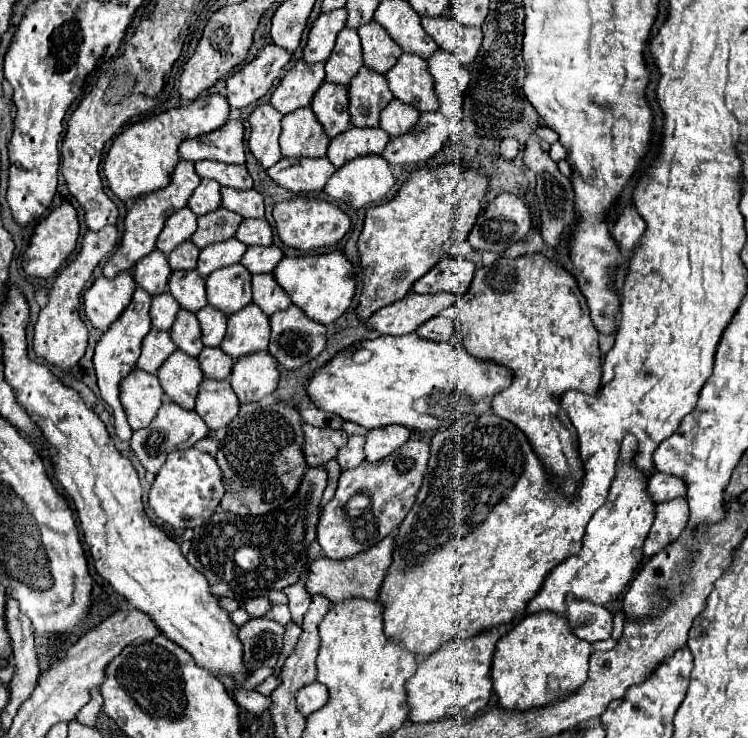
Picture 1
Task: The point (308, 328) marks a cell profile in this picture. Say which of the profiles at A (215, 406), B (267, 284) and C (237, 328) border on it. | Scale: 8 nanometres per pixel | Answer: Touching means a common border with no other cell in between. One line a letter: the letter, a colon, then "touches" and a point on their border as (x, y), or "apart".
A: apart
B: touches (281, 309)
C: touches (270, 333)

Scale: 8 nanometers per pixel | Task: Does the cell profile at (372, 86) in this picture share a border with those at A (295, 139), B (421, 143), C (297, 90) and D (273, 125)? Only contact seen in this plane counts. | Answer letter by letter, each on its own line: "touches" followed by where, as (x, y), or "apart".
A: apart
B: apart
C: apart
D: apart

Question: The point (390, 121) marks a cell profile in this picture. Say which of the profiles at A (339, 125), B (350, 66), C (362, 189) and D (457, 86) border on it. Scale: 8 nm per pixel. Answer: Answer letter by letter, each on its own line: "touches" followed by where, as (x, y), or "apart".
A: apart
B: apart
C: apart
D: apart

